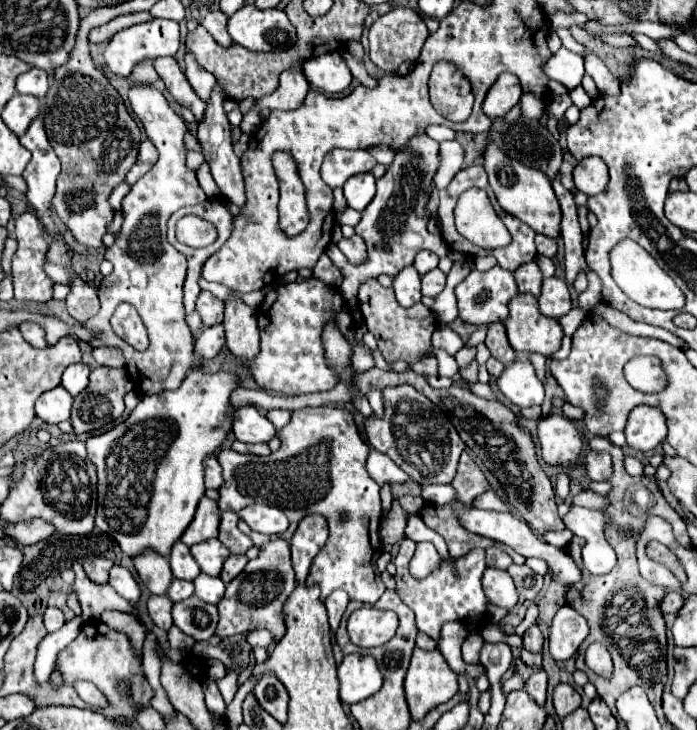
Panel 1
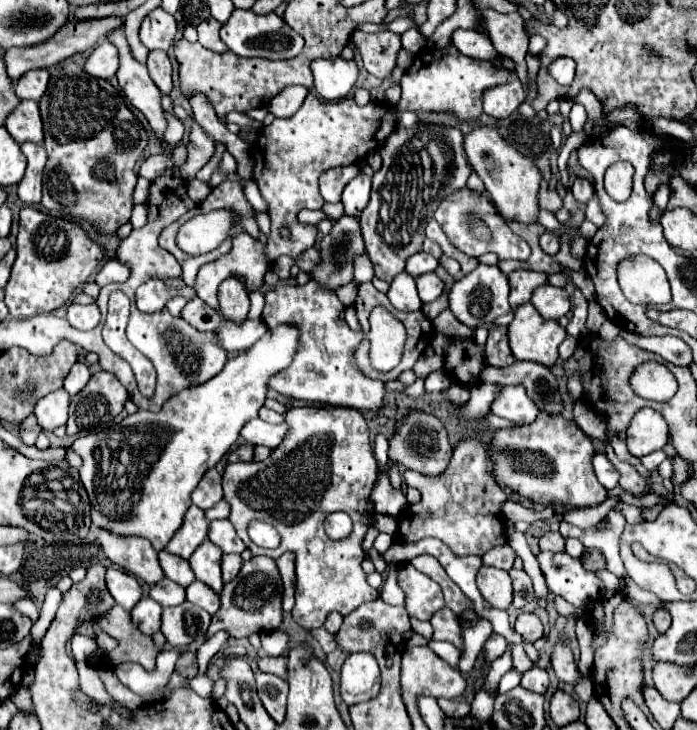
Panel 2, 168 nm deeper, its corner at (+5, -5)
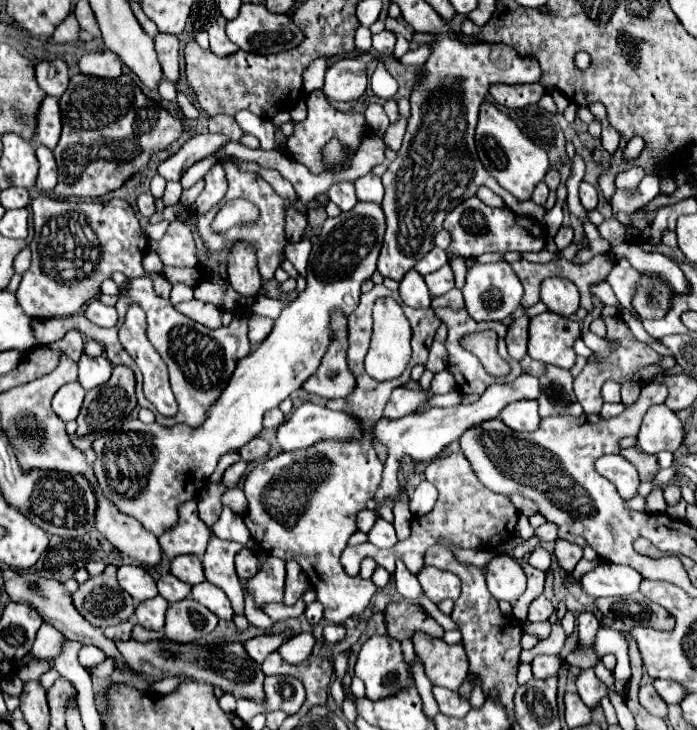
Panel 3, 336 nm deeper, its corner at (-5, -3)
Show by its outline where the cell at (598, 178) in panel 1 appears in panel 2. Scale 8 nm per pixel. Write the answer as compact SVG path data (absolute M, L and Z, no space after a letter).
M576 177L574 179L574 183L572 183L572 195L574 195L576 201L588 203L592 193L594 193L594 187L592 187L592 183L588 179L584 179L584 177Z

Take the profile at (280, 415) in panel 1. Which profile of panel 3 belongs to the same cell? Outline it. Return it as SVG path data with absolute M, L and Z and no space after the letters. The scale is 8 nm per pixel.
M270 409L266 415L264 415L264 427L276 427L276 425L282 425L284 423L284 413L280 409Z

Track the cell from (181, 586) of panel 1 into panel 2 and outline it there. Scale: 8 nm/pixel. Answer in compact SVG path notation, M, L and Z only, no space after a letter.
M166 577L160 579L156 585L152 585L150 597L156 599L162 607L172 607L172 605L178 605L178 603L182 603L186 599L184 589L178 583L174 583L174 581L166 579Z

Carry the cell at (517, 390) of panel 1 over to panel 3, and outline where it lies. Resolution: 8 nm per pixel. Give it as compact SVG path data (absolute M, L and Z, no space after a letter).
M516 401L500 411L500 419L516 431L534 431L540 423L538 401Z

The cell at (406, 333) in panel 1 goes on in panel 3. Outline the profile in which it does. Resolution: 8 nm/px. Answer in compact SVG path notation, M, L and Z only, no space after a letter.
M374 285L372 291L360 295L358 309L348 317L348 365L356 377L356 391L352 397L326 401L328 409L346 411L360 421L364 427L362 439L318 441L306 449L280 453L272 459L260 461L244 481L244 493L248 499L244 523L250 529L254 541L268 555L284 561L294 559L302 567L316 591L316 601L324 605L324 619L330 623L344 623L346 619L360 615L370 605L372 595L378 591L372 579L348 575L340 565L340 555L348 545L348 539L356 533L356 515L374 497L384 469L374 451L372 427L382 417L382 409L390 397L390 391L410 381L412 367L426 365L434 333L440 325L440 319L432 309L410 309L402 305L408 321L412 323L412 359L402 377L392 381L376 381L366 373L364 357L372 337L372 307L378 297L394 297L398 303L402 303L400 295L386 289L384 285Z

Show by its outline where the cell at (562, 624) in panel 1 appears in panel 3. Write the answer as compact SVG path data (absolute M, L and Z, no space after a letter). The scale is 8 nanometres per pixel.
M584 669L578 679L576 679L576 687L578 687L578 695L582 697L582 701L592 709L594 705L598 705L598 701L608 695L608 687L596 677L594 669Z

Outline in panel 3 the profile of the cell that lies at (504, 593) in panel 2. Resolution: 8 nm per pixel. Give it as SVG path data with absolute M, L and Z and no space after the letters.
M496 555L486 569L488 591L498 601L516 603L518 597L526 591L526 575L518 561L508 555Z

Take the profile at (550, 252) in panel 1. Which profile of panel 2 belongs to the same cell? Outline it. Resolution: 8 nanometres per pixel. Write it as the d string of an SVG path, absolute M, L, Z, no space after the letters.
M546 231L546 233L540 237L540 247L542 247L548 255L556 255L556 253L560 251L560 241L558 241L558 235L556 235L556 233Z

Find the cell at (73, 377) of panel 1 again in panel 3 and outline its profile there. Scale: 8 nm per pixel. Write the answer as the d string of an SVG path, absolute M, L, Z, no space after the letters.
M82 355L80 361L78 361L78 365L80 365L78 381L80 381L80 385L86 391L90 391L90 389L94 389L98 385L104 385L108 381L110 373L112 373L110 361L106 357L102 357L102 355L96 357L96 359L92 359L88 355Z

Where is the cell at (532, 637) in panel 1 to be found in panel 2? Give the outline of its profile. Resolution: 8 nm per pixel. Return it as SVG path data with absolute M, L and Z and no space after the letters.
M520 613L518 619L516 619L516 623L514 623L514 629L522 637L526 637L530 643L536 643L544 635L542 623L540 623L540 619L538 619L536 613Z

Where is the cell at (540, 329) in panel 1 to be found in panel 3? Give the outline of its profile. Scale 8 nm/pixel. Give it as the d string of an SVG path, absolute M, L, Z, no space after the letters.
M546 311L530 319L528 333L528 355L532 359L556 365L560 369L570 369L574 365L576 353L572 345L580 335L578 321Z

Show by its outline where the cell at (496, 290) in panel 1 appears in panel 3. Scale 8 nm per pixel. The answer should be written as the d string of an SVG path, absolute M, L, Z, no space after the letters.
M496 261L488 265L472 265L466 275L466 285L462 289L466 311L474 321L502 321L520 307L522 283L514 269L506 261Z

